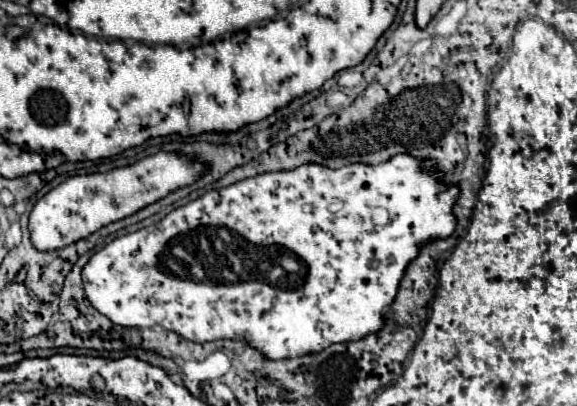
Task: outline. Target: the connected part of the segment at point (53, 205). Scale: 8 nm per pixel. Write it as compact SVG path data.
M158 152L132 166L114 168L110 172L98 172L88 176L72 176L60 186L42 196L30 212L30 234L36 250L58 250L70 246L92 232L122 220L140 208L164 198L176 188L188 186L204 172L204 166L170 152Z

